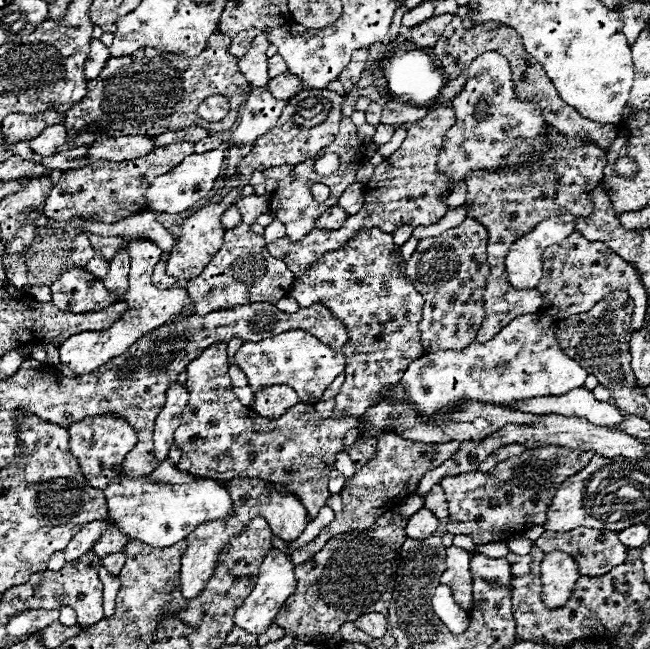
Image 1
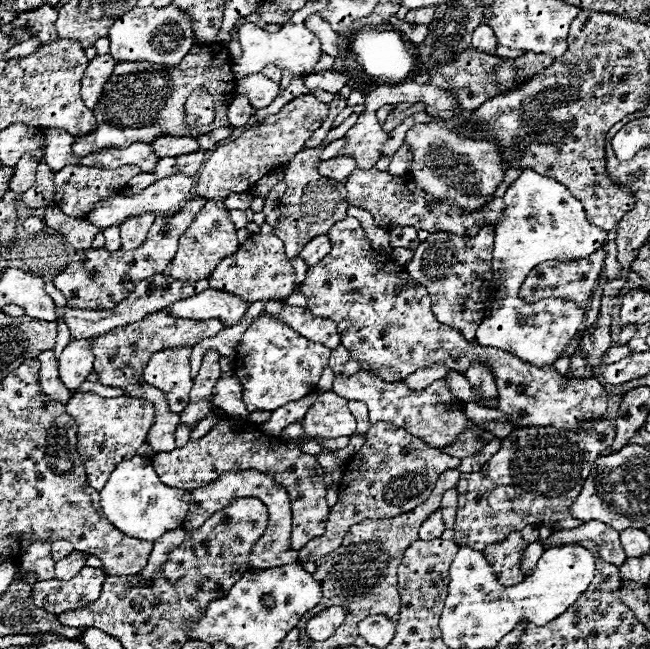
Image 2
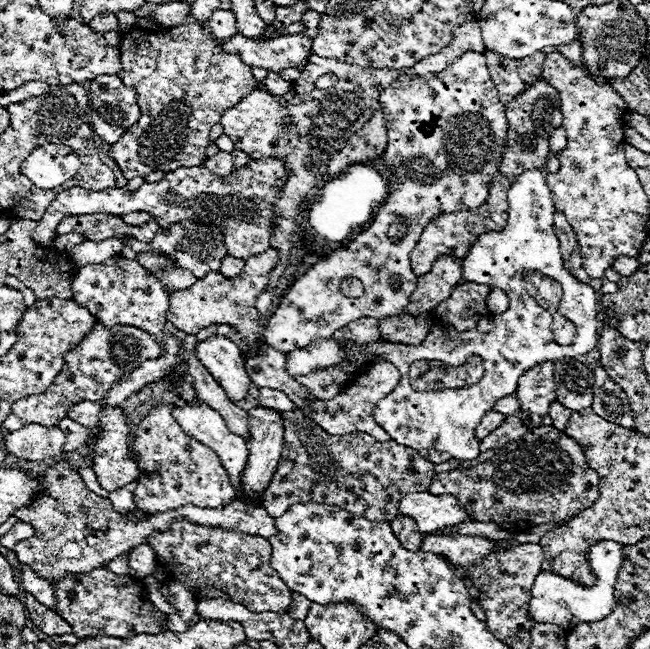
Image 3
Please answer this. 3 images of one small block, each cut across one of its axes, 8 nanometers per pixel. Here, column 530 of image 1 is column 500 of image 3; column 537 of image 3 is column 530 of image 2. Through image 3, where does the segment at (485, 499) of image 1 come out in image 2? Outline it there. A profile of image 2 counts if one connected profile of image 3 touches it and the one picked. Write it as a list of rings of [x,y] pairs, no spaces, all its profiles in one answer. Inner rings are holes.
[[[608,418],[598,420],[598,424],[590,424],[590,432],[570,432],[564,428],[514,428],[506,440],[502,440],[502,448],[482,466],[478,472],[462,474],[458,480],[458,512],[454,524],[454,542],[458,546],[468,546],[482,552],[488,544],[502,542],[508,534],[520,532],[524,526],[546,526],[552,530],[574,528],[580,524],[570,516],[568,506],[578,496],[586,476],[590,474],[594,462],[602,452],[610,448],[614,442],[614,424]]]

